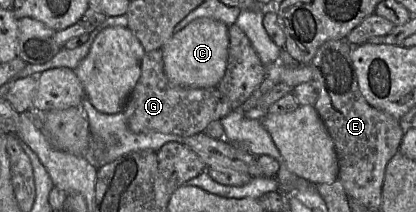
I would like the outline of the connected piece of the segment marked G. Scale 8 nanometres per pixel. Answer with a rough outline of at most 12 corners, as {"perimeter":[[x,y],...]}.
{"perimeter":[[145,52],[122,113],[134,133],[188,137],[231,111],[217,87],[172,83]]}

